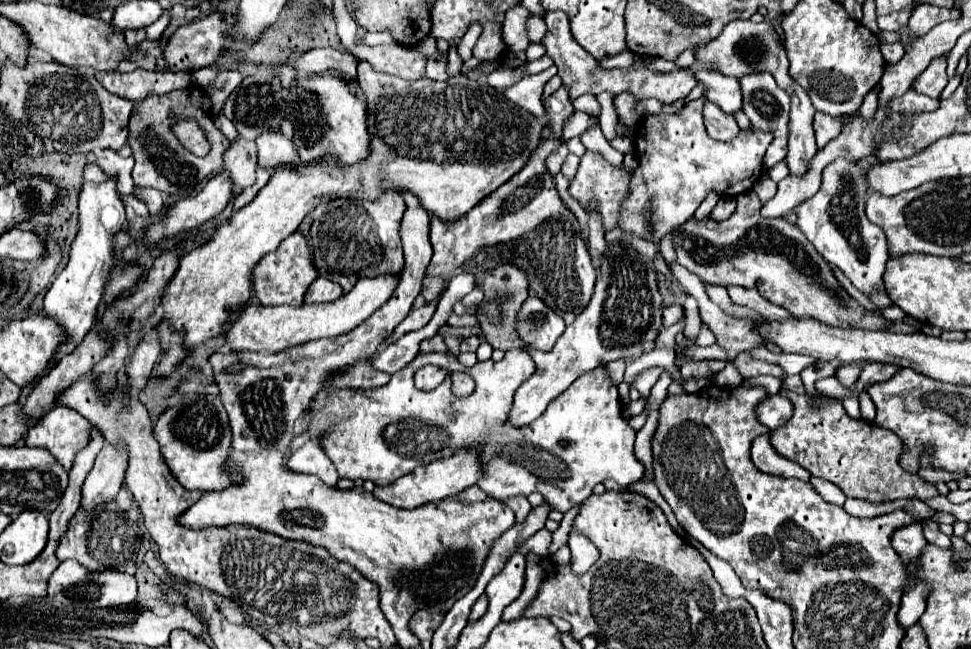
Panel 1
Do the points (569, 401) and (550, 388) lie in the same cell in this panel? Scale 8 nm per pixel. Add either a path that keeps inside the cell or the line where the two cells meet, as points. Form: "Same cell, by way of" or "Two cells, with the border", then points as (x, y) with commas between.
Two cells, with the border (542, 416), (547, 407), (560, 394), (567, 391), (567, 387), (570, 387), (572, 382), (575, 382), (581, 376)

